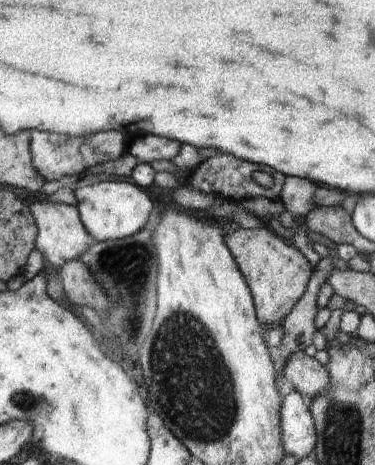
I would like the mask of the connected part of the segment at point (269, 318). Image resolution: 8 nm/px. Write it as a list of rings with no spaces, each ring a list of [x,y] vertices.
[[[268,226],[240,227],[224,235],[224,241],[252,292],[259,322],[266,322],[269,327],[280,325],[307,290],[313,272],[307,257],[288,238]]]

